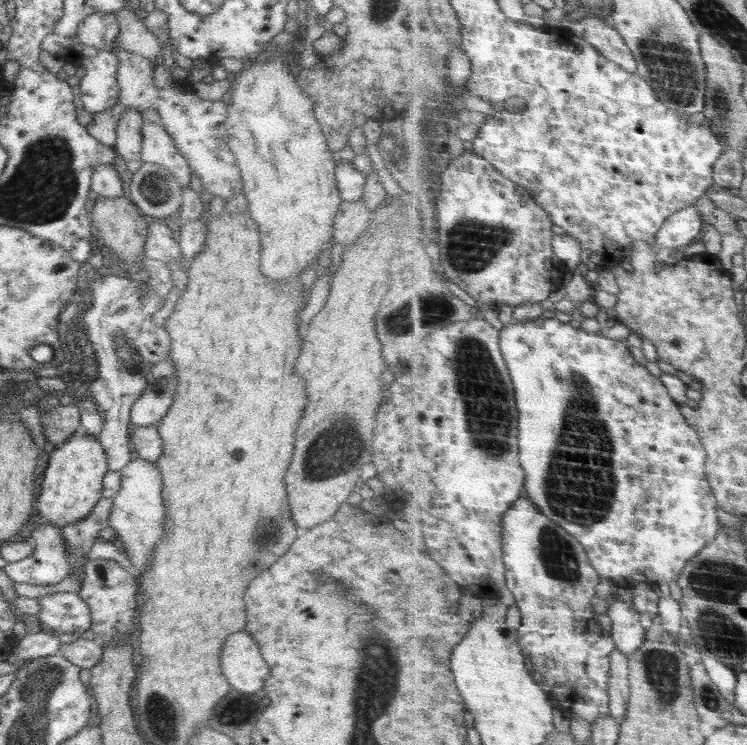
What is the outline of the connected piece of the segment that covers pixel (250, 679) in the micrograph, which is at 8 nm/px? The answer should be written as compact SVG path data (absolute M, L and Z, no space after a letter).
M245 630L226 638L220 662L223 675L230 686L244 694L258 692L270 674L268 663L260 653L259 644Z

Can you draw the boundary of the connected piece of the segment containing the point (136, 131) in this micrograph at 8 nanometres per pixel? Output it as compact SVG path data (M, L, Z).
M127 108L118 121L116 127L117 139L112 147L126 163L131 160L138 161L141 158L143 120L140 110Z

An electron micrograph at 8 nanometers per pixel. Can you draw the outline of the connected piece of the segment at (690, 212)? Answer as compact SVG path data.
M695 205L679 210L668 218L667 224L660 230L659 248L672 247L674 251L687 248L697 239L701 239L707 226L704 215Z

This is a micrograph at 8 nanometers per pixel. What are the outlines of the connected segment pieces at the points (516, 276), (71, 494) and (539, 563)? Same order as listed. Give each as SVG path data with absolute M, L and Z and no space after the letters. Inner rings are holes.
M475 150L465 151L460 156L451 159L448 168L443 173L439 173L438 182L439 186L437 187L437 193L434 195L431 208L431 222L433 225L431 241L432 246L436 244L436 248L433 249L437 254L438 266L442 273L468 292L478 303L488 304L497 309L504 304L515 308L524 303L540 303L550 298L550 292L556 292L558 288L562 288L566 284L562 274L568 270L568 266L558 256L553 243L557 237L556 232L554 232L554 219L550 212L534 198L534 195L526 187L516 184L510 178L506 178L494 164L487 158L480 156Z
M89 435L72 436L50 454L40 493L36 496L36 513L44 522L60 528L88 517L103 496L103 478L108 471L107 456L98 440Z
M526 492L512 508L504 521L504 550L507 564L507 586L515 595L516 605L524 615L522 628L518 628L519 644L528 650L532 663L540 674L541 682L558 697L566 718L582 717L593 726L601 717L611 713L611 664L617 649L612 633L604 634L597 620L599 614L592 607L592 598L598 594L596 586L602 576L592 564L586 547L577 536L570 534L558 522L540 511Z

